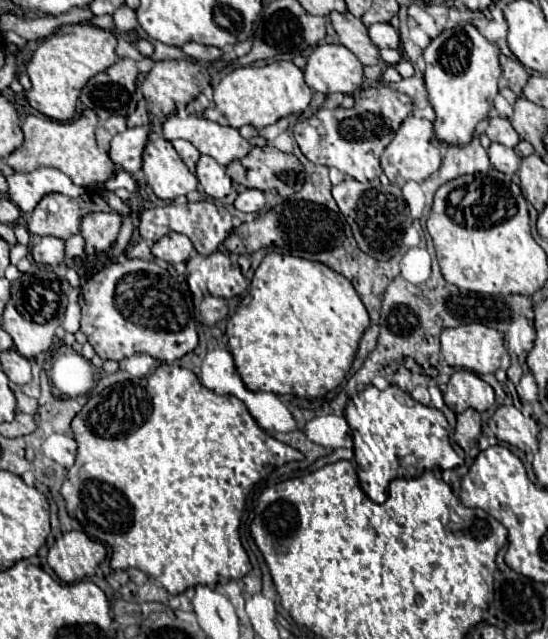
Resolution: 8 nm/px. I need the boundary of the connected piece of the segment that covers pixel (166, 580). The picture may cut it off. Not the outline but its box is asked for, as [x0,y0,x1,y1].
[61,365,303,593]

